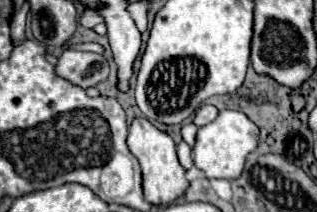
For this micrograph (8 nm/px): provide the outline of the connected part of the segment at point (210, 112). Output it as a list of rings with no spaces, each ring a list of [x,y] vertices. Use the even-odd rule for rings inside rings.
[[[203,104],[203,106],[195,112],[193,124],[195,124],[195,126],[205,126],[205,124],[209,124],[211,120],[215,120],[217,114],[219,114],[219,110],[217,110],[215,106],[211,106],[211,104]]]

